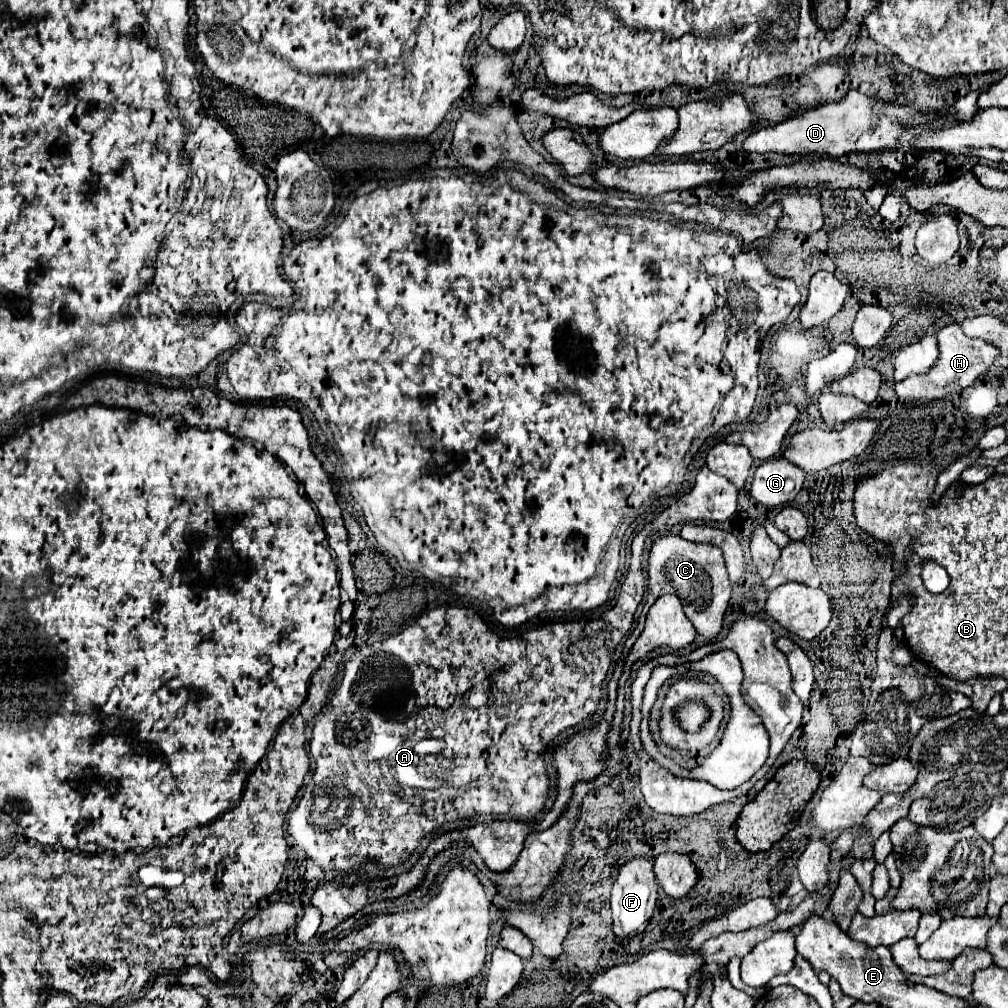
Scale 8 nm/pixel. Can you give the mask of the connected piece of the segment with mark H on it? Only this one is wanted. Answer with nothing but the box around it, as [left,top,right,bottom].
[893,324,999,400]

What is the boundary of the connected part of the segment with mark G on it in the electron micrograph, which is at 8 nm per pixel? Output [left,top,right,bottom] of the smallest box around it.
[751,458,805,508]

